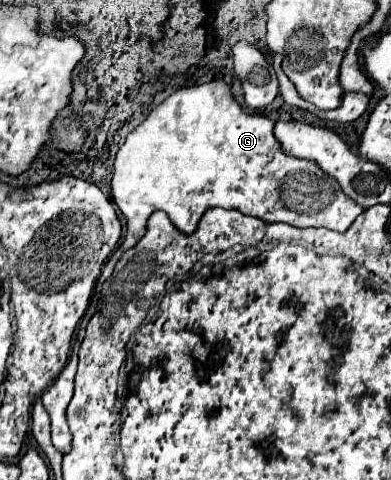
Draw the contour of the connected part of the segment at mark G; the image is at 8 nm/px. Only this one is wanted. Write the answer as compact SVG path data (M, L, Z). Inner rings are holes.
M211 81L211 83L203 83L203 85L177 89L161 105L157 105L137 129L133 129L127 135L125 143L117 151L115 173L113 173L113 181L111 181L111 195L113 195L115 203L119 205L119 209L123 211L123 215L127 217L127 237L125 237L123 245L107 259L101 275L97 279L93 298L78 327L76 338L78 346L73 346L65 369L55 379L55 383L41 395L43 407L47 409L47 413L51 417L53 445L61 453L67 453L71 447L71 433L69 433L69 427L65 421L65 409L73 397L79 345L85 337L85 330L91 317L97 312L102 285L112 275L123 251L135 247L137 241L145 235L145 223L153 211L157 211L157 209L165 211L172 219L173 225L177 229L181 229L183 233L191 233L197 227L197 223L193 223L193 221L199 221L207 207L239 209L241 213L259 217L267 223L281 221L281 223L289 223L295 227L327 227L333 231L345 231L357 219L357 215L363 211L363 207L359 207L349 197L345 197L345 193L333 193L333 201L329 201L329 205L325 205L325 209L321 209L321 213L297 213L297 185L301 185L301 177L321 177L321 181L325 181L325 173L311 161L295 159L295 157L283 153L277 139L273 137L273 125L275 123L271 119L245 113L241 109L241 105L233 99L231 89L225 81Z

